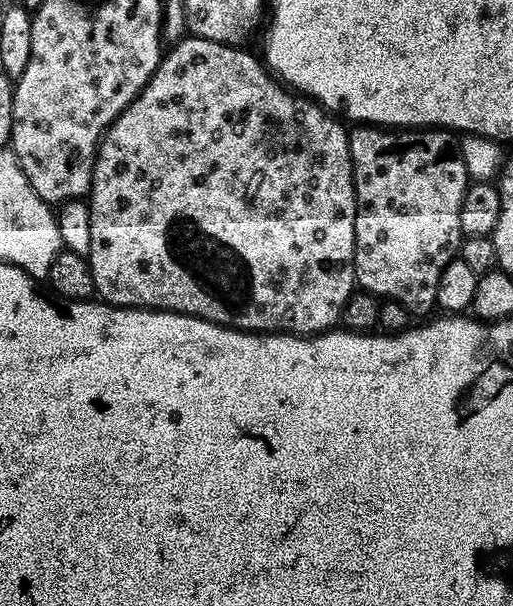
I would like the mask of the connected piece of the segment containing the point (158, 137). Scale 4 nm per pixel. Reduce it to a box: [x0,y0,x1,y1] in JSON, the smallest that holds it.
[87,34,357,337]

